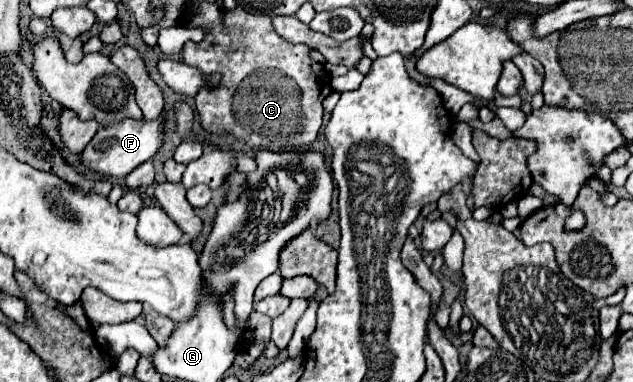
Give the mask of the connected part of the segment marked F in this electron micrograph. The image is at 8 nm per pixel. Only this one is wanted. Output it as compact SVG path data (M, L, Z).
M128 119L112 127L102 127L96 131L92 141L84 147L80 153L80 165L88 171L96 171L104 177L114 177L114 179L124 179L130 171L134 171L138 165L148 161L158 147L162 145L162 125L160 119L156 121L136 121Z

